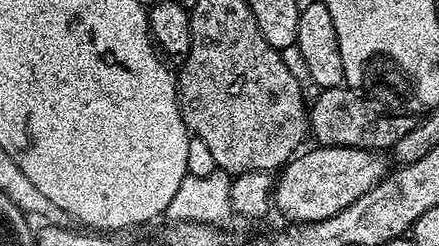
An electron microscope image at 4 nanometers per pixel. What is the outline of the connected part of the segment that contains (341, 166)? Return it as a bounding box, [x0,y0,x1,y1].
[272,146,387,223]

